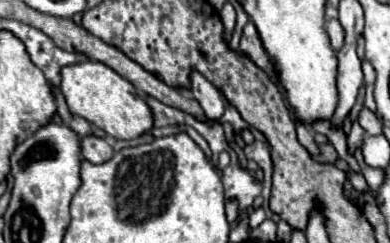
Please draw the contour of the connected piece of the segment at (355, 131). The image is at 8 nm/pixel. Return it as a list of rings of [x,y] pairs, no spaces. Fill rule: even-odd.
[[[353,120],[353,126],[351,126],[349,134],[347,134],[347,144],[349,144],[349,152],[351,152],[351,154],[355,152],[357,146],[361,146],[361,142],[363,142],[365,136],[367,136],[367,132],[361,128],[359,120]]]

